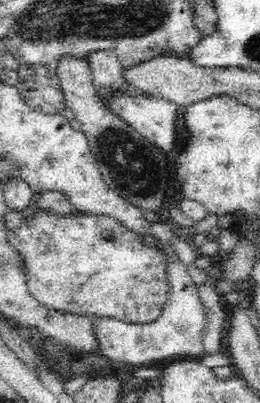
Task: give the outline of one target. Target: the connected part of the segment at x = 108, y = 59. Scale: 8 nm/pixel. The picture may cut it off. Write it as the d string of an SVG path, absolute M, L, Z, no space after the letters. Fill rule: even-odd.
M96 51L96 53L88 55L88 63L92 67L94 83L100 91L100 95L114 93L114 91L120 91L120 89L132 89L130 83L126 81L126 77L124 77L124 67L118 61L116 53Z

